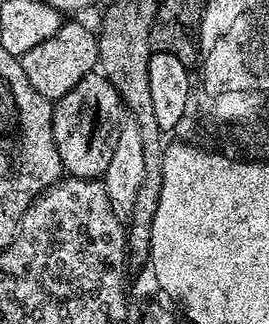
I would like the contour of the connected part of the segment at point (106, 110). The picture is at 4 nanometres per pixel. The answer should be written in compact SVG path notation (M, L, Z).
M101 72L86 74L72 92L54 102L52 134L56 150L60 152L63 171L72 178L101 179L108 164L112 164L112 152L123 121L124 107L116 88L112 88Z

